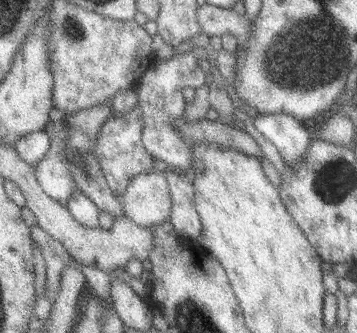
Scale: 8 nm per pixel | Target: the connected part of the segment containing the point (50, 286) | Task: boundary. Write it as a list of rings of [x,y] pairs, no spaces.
[[[36,224],[29,230],[30,239],[38,246],[40,256],[43,257],[45,266],[44,284],[47,288],[46,298],[53,302],[54,294],[58,289],[59,274],[62,273],[62,268],[71,259],[65,247],[54,238],[47,236]]]

